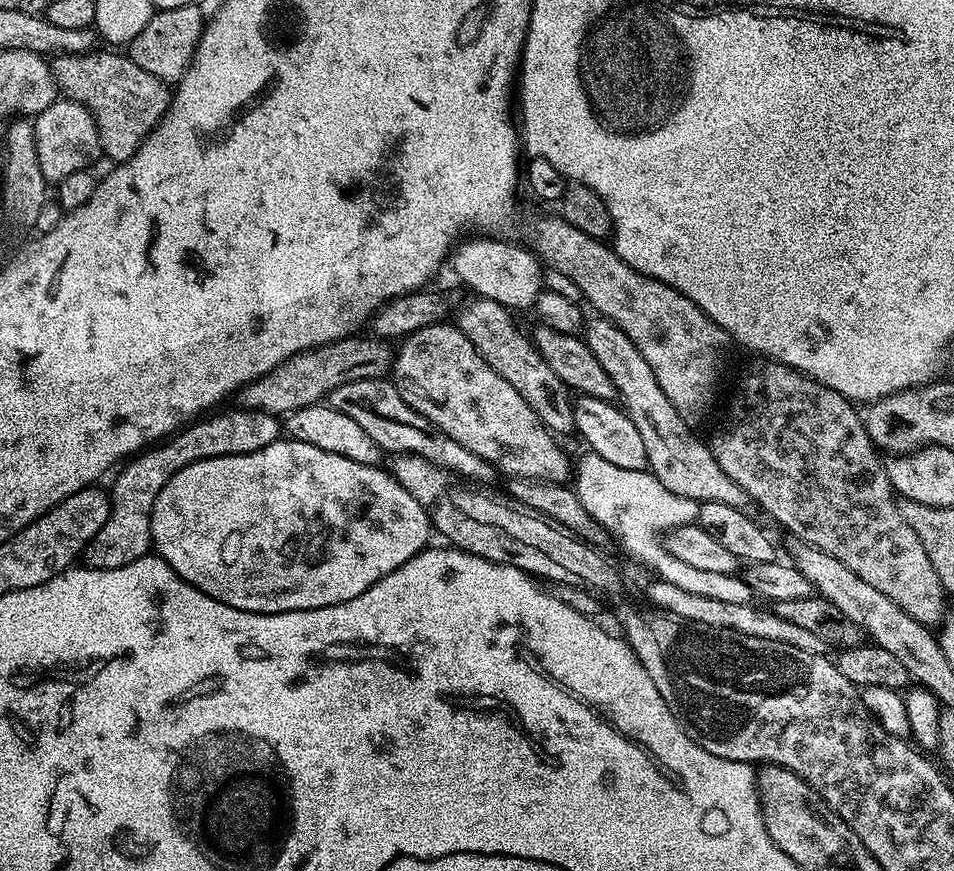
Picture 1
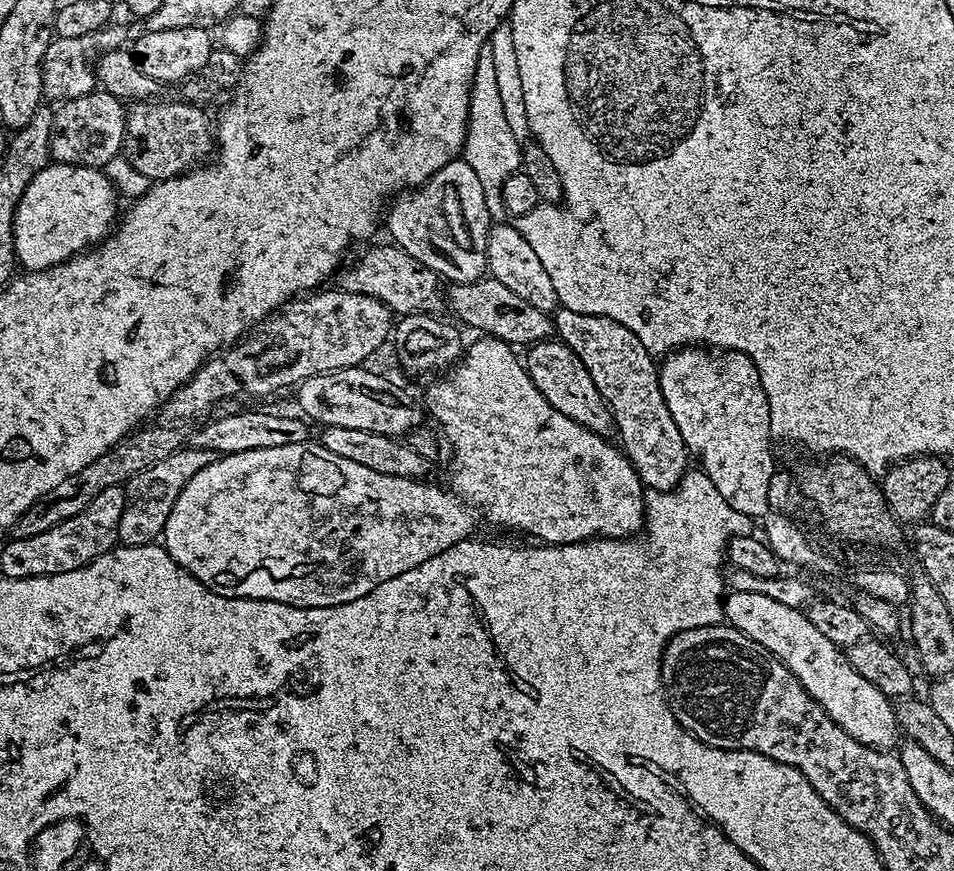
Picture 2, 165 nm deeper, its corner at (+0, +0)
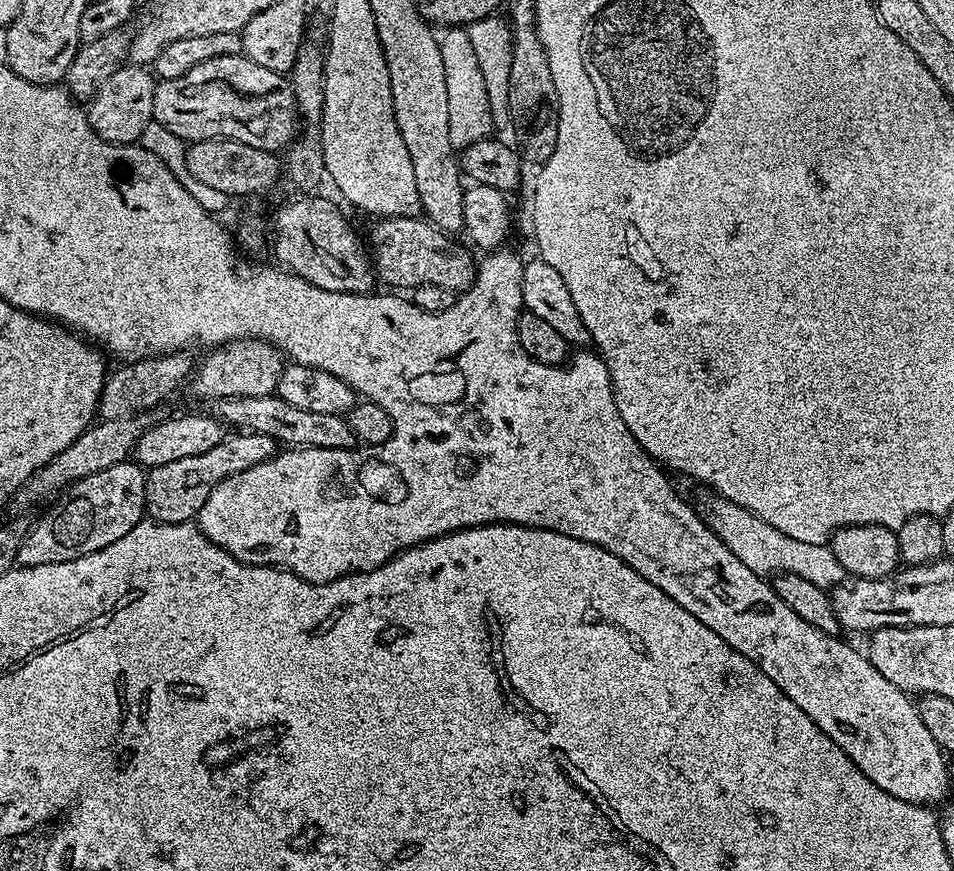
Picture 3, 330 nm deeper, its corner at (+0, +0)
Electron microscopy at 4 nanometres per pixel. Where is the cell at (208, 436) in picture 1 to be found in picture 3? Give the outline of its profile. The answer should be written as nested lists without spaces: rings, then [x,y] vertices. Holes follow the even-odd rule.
[[[250,432],[246,438],[240,434],[232,435],[214,446],[214,450],[206,450],[206,454],[194,454],[194,458],[181,458],[179,462],[166,462],[166,466],[147,469],[145,513],[160,524],[187,524],[195,521],[218,482],[242,470],[250,470],[250,466],[258,466],[258,462],[266,462],[278,451],[276,440],[266,434]]]

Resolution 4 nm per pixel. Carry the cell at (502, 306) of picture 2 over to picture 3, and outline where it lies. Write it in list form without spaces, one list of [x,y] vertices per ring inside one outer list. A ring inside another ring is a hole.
[[[390,216],[375,221],[372,228],[372,244],[370,240],[370,259],[377,277],[380,276],[392,290],[411,290],[423,284],[442,286],[454,293],[465,292],[476,281],[477,261],[460,244],[452,244],[447,233],[429,224],[427,219],[410,216]]]

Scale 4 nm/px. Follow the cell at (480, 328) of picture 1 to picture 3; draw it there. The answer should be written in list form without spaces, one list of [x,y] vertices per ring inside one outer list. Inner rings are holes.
[[[304,194],[298,199],[289,202],[285,208],[276,212],[276,221],[272,228],[276,231],[276,256],[281,265],[287,271],[292,272],[298,278],[318,286],[322,290],[331,292],[363,292],[371,293],[372,280],[374,281],[374,269],[366,251],[366,244],[360,241],[360,236],[348,225],[348,220],[340,216],[340,212],[321,194]]]

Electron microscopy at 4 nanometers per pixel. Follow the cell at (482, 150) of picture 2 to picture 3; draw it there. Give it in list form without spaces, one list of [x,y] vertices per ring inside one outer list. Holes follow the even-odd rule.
[[[454,26],[440,38],[442,64],[445,67],[446,94],[449,103],[449,135],[453,149],[463,150],[474,142],[485,139],[493,131],[493,116],[489,108],[484,76],[470,43],[467,29]]]

